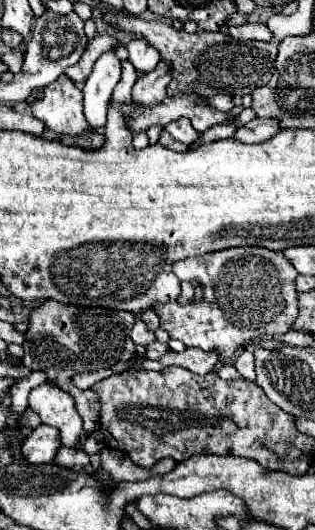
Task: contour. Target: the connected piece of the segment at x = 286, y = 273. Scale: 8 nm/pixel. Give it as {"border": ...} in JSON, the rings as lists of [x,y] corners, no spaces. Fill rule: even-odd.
{"border":[[[245,246],[245,248],[227,248],[203,256],[191,256],[187,260],[179,260],[173,264],[173,274],[179,280],[197,280],[203,288],[203,298],[181,306],[177,302],[167,304],[155,304],[155,314],[161,318],[161,328],[185,346],[195,346],[205,352],[217,352],[221,362],[231,362],[233,354],[241,346],[249,346],[251,342],[257,342],[257,338],[265,334],[285,334],[291,330],[291,324],[295,322],[295,316],[299,314],[299,294],[295,288],[297,272],[287,262],[287,258],[281,252],[273,252],[261,246]]]}

